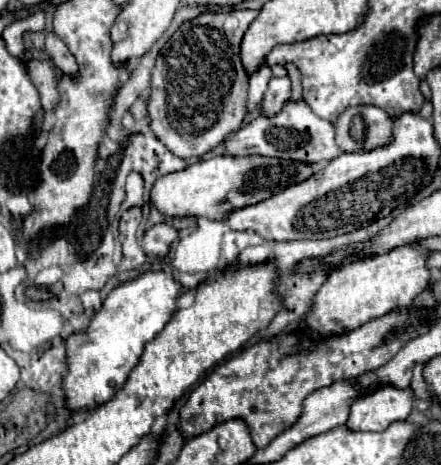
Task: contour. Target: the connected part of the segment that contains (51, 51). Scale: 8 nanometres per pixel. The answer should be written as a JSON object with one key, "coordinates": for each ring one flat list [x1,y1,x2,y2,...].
{"coordinates":[[47,34,45,50,47,50,47,56,53,60,53,64,55,64,63,74,75,76,75,74,79,72,73,54,67,50,67,46,63,44,63,40,57,38,55,34]]}

